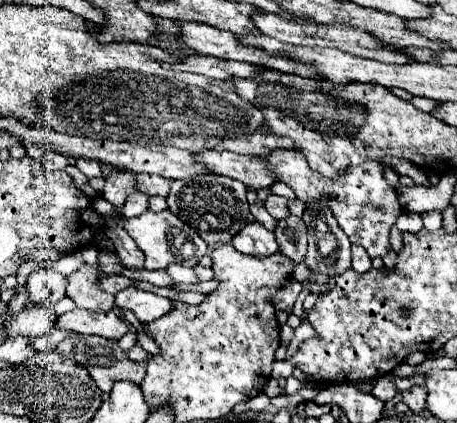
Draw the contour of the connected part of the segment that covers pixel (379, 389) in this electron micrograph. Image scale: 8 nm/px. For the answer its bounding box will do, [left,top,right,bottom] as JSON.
[371,377,397,401]

